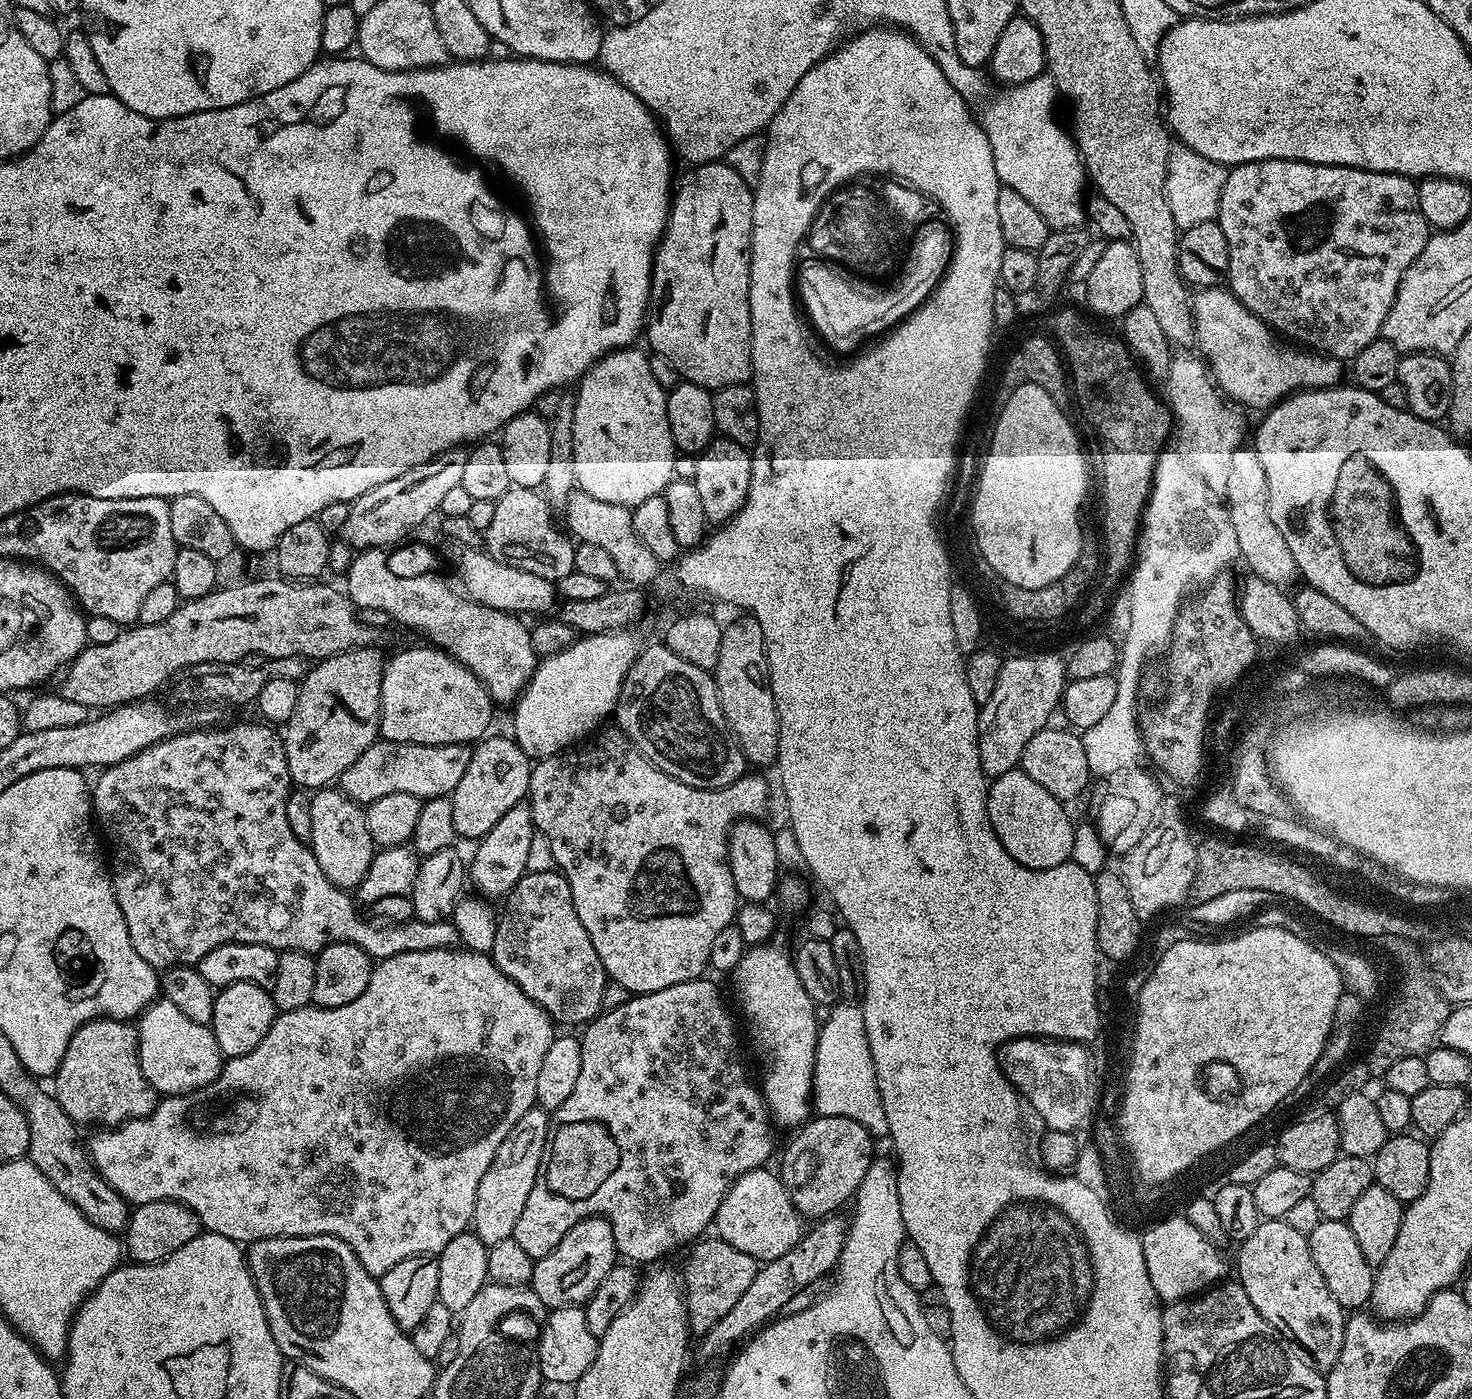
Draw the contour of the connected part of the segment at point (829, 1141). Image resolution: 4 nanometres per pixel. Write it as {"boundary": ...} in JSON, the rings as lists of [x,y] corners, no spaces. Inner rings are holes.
{"boundary":[[[816,1116],[809,1119],[793,1136],[796,1137],[789,1142],[780,1160],[780,1181],[786,1186],[801,1217],[831,1217],[847,1200],[849,1203],[855,1197],[866,1170],[870,1169],[874,1157],[873,1133],[854,1122],[854,1118]]]}

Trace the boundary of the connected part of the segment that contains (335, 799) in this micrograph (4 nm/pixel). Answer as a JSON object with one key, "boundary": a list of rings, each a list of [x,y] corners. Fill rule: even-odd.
{"boundary":[[[332,786],[319,789],[312,796],[312,853],[314,858],[318,858],[318,866],[322,866],[322,874],[326,874],[326,878],[330,878],[334,886],[345,890],[359,889],[362,878],[366,878],[366,870],[370,870],[370,862],[374,855],[374,845],[364,813],[365,809],[361,805],[351,800],[345,792]]]}

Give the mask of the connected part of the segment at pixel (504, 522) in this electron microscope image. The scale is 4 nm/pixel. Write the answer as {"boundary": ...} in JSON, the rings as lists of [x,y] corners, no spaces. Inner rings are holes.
{"boundary":[[[508,488],[506,494],[496,500],[494,518],[482,534],[482,544],[488,555],[498,562],[538,574],[538,578],[553,582],[559,582],[566,578],[566,574],[576,571],[577,545],[552,525],[548,511],[550,505],[537,489]]]}

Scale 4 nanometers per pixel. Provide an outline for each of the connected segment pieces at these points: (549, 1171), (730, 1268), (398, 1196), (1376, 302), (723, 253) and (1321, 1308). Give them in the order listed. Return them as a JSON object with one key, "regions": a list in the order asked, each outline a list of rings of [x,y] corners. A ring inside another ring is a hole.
{"regions":[[[[701,978],[701,979],[698,979],[698,980],[691,980],[691,981],[690,981],[690,982],[678,982],[678,986],[666,986],[666,990],[658,990],[658,991],[657,991],[657,992],[646,992],[646,993],[643,993],[643,994],[636,994],[636,995],[633,995],[633,996],[632,996],[632,997],[631,997],[631,998],[628,998],[628,999],[625,999],[625,1001],[624,1001],[624,1003],[622,1003],[622,1004],[617,1004],[617,1005],[615,1005],[615,1006],[612,1006],[612,1007],[609,1007],[609,1008],[608,1008],[608,1009],[607,1009],[607,1010],[604,1010],[604,1011],[601,1011],[601,1013],[600,1013],[600,1015],[599,1015],[599,1016],[597,1016],[597,1017],[596,1017],[596,1019],[594,1019],[594,1020],[589,1020],[589,1021],[588,1021],[588,1023],[587,1023],[587,1025],[586,1025],[586,1027],[585,1027],[585,1028],[584,1028],[584,1029],[583,1029],[583,1032],[584,1032],[584,1031],[585,1031],[585,1032],[584,1032],[584,1036],[583,1036],[583,1035],[581,1035],[581,1036],[580,1036],[580,1037],[579,1037],[579,1042],[580,1042],[580,1045],[581,1045],[581,1046],[582,1046],[582,1070],[581,1070],[581,1071],[580,1071],[580,1073],[578,1073],[578,1083],[577,1083],[577,1085],[575,1085],[575,1086],[574,1086],[574,1090],[573,1090],[573,1091],[572,1091],[572,1092],[571,1092],[571,1093],[570,1093],[570,1098],[566,1098],[566,1102],[562,1102],[562,1106],[558,1106],[558,1107],[557,1107],[557,1108],[555,1108],[555,1109],[554,1109],[554,1111],[553,1111],[553,1112],[552,1112],[552,1113],[551,1113],[551,1116],[550,1116],[550,1124],[551,1124],[551,1127],[552,1127],[552,1129],[551,1129],[551,1132],[550,1132],[550,1143],[549,1143],[549,1145],[548,1145],[548,1147],[547,1147],[547,1149],[546,1149],[546,1163],[545,1163],[545,1164],[544,1164],[544,1165],[543,1165],[543,1168],[542,1168],[542,1171],[541,1171],[541,1173],[540,1173],[540,1177],[539,1177],[539,1178],[538,1178],[538,1179],[537,1179],[537,1180],[536,1180],[536,1181],[535,1181],[535,1182],[534,1182],[534,1190],[530,1190],[530,1198],[526,1198],[526,1207],[525,1207],[525,1208],[524,1208],[524,1209],[523,1209],[523,1210],[522,1210],[522,1215],[521,1215],[521,1216],[519,1216],[519,1218],[518,1218],[518,1226],[514,1226],[514,1234],[513,1234],[513,1235],[512,1235],[512,1239],[514,1239],[514,1240],[516,1240],[516,1241],[517,1241],[517,1242],[518,1242],[518,1246],[522,1246],[522,1250],[526,1250],[526,1254],[530,1254],[530,1258],[531,1258],[531,1259],[532,1259],[532,1260],[533,1260],[533,1261],[534,1261],[534,1262],[535,1262],[535,1261],[537,1261],[537,1260],[541,1260],[541,1258],[543,1258],[543,1257],[544,1257],[544,1256],[545,1256],[545,1255],[546,1255],[546,1254],[550,1254],[550,1250],[554,1250],[554,1246],[558,1246],[558,1242],[562,1242],[562,1238],[563,1238],[563,1237],[564,1237],[564,1235],[566,1235],[566,1233],[568,1233],[568,1232],[569,1232],[569,1231],[570,1231],[570,1230],[571,1230],[571,1228],[573,1228],[573,1226],[575,1226],[575,1225],[576,1225],[576,1224],[577,1224],[577,1223],[578,1223],[578,1222],[582,1222],[582,1221],[583,1221],[583,1220],[585,1220],[585,1218],[587,1218],[587,1217],[588,1217],[588,1216],[603,1216],[603,1217],[604,1217],[604,1219],[605,1219],[605,1220],[608,1220],[608,1221],[609,1221],[609,1222],[610,1222],[610,1226],[611,1226],[611,1227],[612,1227],[612,1229],[613,1229],[613,1230],[614,1230],[614,1242],[615,1242],[615,1243],[616,1243],[616,1250],[617,1250],[617,1253],[619,1253],[619,1255],[620,1255],[620,1256],[621,1256],[621,1257],[623,1257],[623,1259],[624,1259],[624,1260],[625,1260],[625,1261],[628,1261],[628,1262],[635,1262],[635,1263],[636,1263],[636,1264],[637,1264],[637,1265],[640,1265],[640,1264],[648,1264],[648,1263],[649,1263],[649,1264],[648,1264],[648,1265],[651,1265],[651,1264],[652,1264],[652,1263],[653,1263],[653,1262],[656,1262],[656,1261],[652,1261],[652,1262],[651,1262],[651,1260],[656,1260],[656,1259],[658,1259],[658,1258],[659,1258],[659,1256],[664,1256],[664,1255],[666,1255],[666,1254],[667,1254],[667,1252],[672,1252],[672,1251],[674,1251],[674,1250],[675,1250],[675,1248],[680,1248],[680,1247],[682,1247],[682,1246],[683,1246],[683,1244],[685,1244],[685,1246],[688,1246],[688,1245],[691,1245],[691,1244],[692,1244],[692,1243],[693,1243],[693,1240],[694,1240],[694,1238],[700,1238],[700,1237],[703,1237],[703,1236],[704,1236],[704,1235],[705,1235],[705,1233],[707,1233],[707,1232],[704,1232],[704,1231],[706,1231],[706,1230],[707,1230],[707,1228],[708,1228],[708,1231],[709,1231],[709,1228],[710,1228],[710,1225],[711,1225],[711,1224],[712,1224],[712,1223],[713,1223],[713,1221],[715,1221],[715,1219],[716,1219],[716,1211],[717,1211],[717,1210],[718,1210],[718,1206],[719,1206],[719,1205],[720,1205],[720,1200],[721,1200],[721,1199],[722,1199],[722,1198],[723,1198],[723,1197],[724,1197],[724,1194],[725,1194],[725,1192],[727,1192],[727,1191],[728,1191],[728,1189],[729,1189],[729,1187],[730,1187],[730,1182],[731,1182],[731,1181],[733,1181],[733,1180],[735,1180],[735,1179],[736,1179],[736,1177],[737,1177],[737,1176],[739,1176],[739,1175],[740,1175],[740,1173],[741,1173],[741,1172],[748,1172],[748,1171],[750,1171],[750,1169],[751,1169],[751,1168],[762,1168],[762,1167],[765,1167],[765,1165],[767,1165],[767,1164],[768,1164],[768,1163],[769,1163],[769,1162],[768,1162],[768,1161],[767,1161],[767,1160],[768,1160],[768,1159],[770,1159],[770,1158],[771,1158],[771,1156],[772,1156],[772,1151],[774,1151],[774,1150],[775,1150],[775,1148],[776,1148],[776,1136],[775,1136],[775,1134],[774,1134],[774,1133],[772,1133],[772,1128],[773,1128],[773,1129],[774,1129],[774,1124],[773,1124],[773,1121],[772,1121],[772,1120],[771,1120],[771,1119],[770,1119],[770,1117],[769,1117],[769,1114],[768,1114],[768,1106],[767,1106],[767,1104],[765,1104],[765,1103],[764,1103],[764,1094],[763,1094],[763,1092],[761,1092],[761,1091],[760,1091],[760,1089],[759,1089],[759,1087],[757,1087],[757,1085],[756,1085],[756,1084],[755,1084],[755,1083],[754,1083],[754,1080],[753,1080],[753,1077],[752,1077],[752,1080],[751,1080],[751,1078],[750,1078],[750,1077],[748,1077],[748,1068],[747,1068],[747,1066],[746,1066],[746,1065],[744,1065],[744,1056],[743,1056],[743,1054],[742,1054],[742,1053],[740,1053],[740,1036],[739,1036],[739,1034],[738,1034],[738,1033],[736,1033],[736,1020],[737,1020],[737,1017],[736,1017],[736,1016],[735,1016],[735,1015],[734,1015],[734,1012],[733,1012],[733,1016],[734,1016],[734,1017],[732,1017],[732,1012],[731,1012],[731,1010],[730,1010],[730,1009],[728,1009],[728,1008],[727,1008],[727,1006],[726,1006],[726,1005],[724,1005],[724,1000],[723,1000],[723,998],[722,998],[722,997],[720,997],[720,992],[719,992],[719,990],[718,990],[718,989],[716,989],[716,988],[715,988],[715,986],[714,986],[714,985],[712,985],[712,984],[711,984],[711,982],[710,982],[710,981],[708,981],[708,978]]],[[[719,1238],[701,1239],[691,1245],[688,1265],[682,1271],[682,1291],[684,1305],[688,1308],[688,1326],[693,1333],[708,1332],[735,1306],[738,1298],[754,1282],[758,1261],[742,1250],[734,1250],[730,1242]]],[[[463,946],[443,948],[442,950],[410,950],[402,954],[394,954],[390,958],[379,961],[373,967],[372,977],[366,990],[362,990],[362,994],[358,998],[354,998],[354,1002],[346,1002],[346,1006],[337,1008],[309,1006],[289,1012],[280,1012],[275,1022],[270,1026],[266,1038],[262,1038],[262,1042],[258,1042],[258,1046],[254,1046],[254,1050],[250,1050],[250,1054],[234,1056],[223,1061],[218,1078],[214,1078],[214,1082],[210,1082],[199,1092],[185,1092],[182,1096],[164,1096],[157,1103],[156,1109],[149,1116],[143,1116],[140,1120],[128,1120],[120,1127],[111,1130],[93,1131],[96,1133],[89,1140],[87,1137],[86,1151],[93,1168],[100,1173],[100,1177],[119,1196],[127,1200],[129,1205],[135,1206],[159,1200],[177,1201],[192,1209],[194,1215],[200,1220],[201,1229],[214,1234],[222,1234],[244,1246],[253,1244],[254,1241],[262,1238],[274,1238],[275,1236],[333,1236],[346,1242],[346,1246],[350,1246],[350,1250],[354,1250],[358,1262],[362,1262],[362,1266],[366,1266],[370,1275],[379,1278],[386,1274],[386,1270],[398,1266],[398,1262],[411,1256],[435,1257],[444,1249],[446,1242],[450,1242],[450,1238],[469,1231],[474,1214],[474,1198],[478,1198],[478,1184],[482,1182],[482,1174],[486,1174],[490,1162],[494,1162],[494,1154],[498,1150],[498,1146],[502,1146],[502,1138],[506,1138],[506,1134],[510,1134],[510,1130],[514,1130],[518,1118],[522,1118],[522,1114],[526,1114],[526,1110],[530,1110],[536,1104],[538,1070],[542,1070],[542,1058],[546,1058],[546,1050],[550,1050],[552,1045],[554,1039],[552,1028],[554,1029],[554,1021],[546,1014],[546,1010],[542,1010],[542,1006],[538,1006],[538,1002],[530,999],[513,980],[506,978],[506,974],[502,974],[502,970],[498,970],[498,966],[492,961],[491,955],[470,952]]],[[[1259,160],[1237,164],[1227,173],[1225,185],[1222,186],[1218,222],[1222,226],[1222,234],[1226,234],[1226,246],[1230,250],[1230,262],[1226,273],[1227,287],[1263,324],[1273,332],[1305,349],[1322,352],[1325,356],[1333,356],[1335,360],[1350,362],[1370,342],[1381,339],[1386,314],[1390,314],[1390,306],[1394,306],[1394,298],[1398,294],[1398,286],[1402,282],[1402,274],[1422,254],[1426,246],[1430,229],[1426,218],[1422,218],[1422,210],[1418,206],[1415,179],[1390,174],[1389,172],[1367,172],[1361,168],[1347,168],[1337,164],[1311,164],[1301,160]]],[[[713,162],[693,167],[684,177],[679,177],[674,191],[670,197],[668,210],[668,225],[664,228],[664,237],[656,247],[656,257],[652,263],[652,294],[646,317],[646,336],[648,332],[647,347],[655,355],[666,358],[670,366],[674,366],[677,377],[681,381],[697,384],[709,390],[729,388],[735,384],[746,384],[752,379],[752,355],[750,342],[750,262],[752,261],[752,219],[754,218],[754,202],[752,201],[753,185],[744,181],[744,176],[736,168],[731,168],[728,162]]],[[[1261,1219],[1258,1230],[1239,1241],[1238,1248],[1238,1283],[1246,1290],[1246,1298],[1254,1302],[1254,1310],[1283,1334],[1302,1362],[1318,1373],[1329,1372],[1342,1354],[1346,1309],[1326,1290],[1326,1278],[1314,1266],[1308,1238],[1283,1219]]]]}

